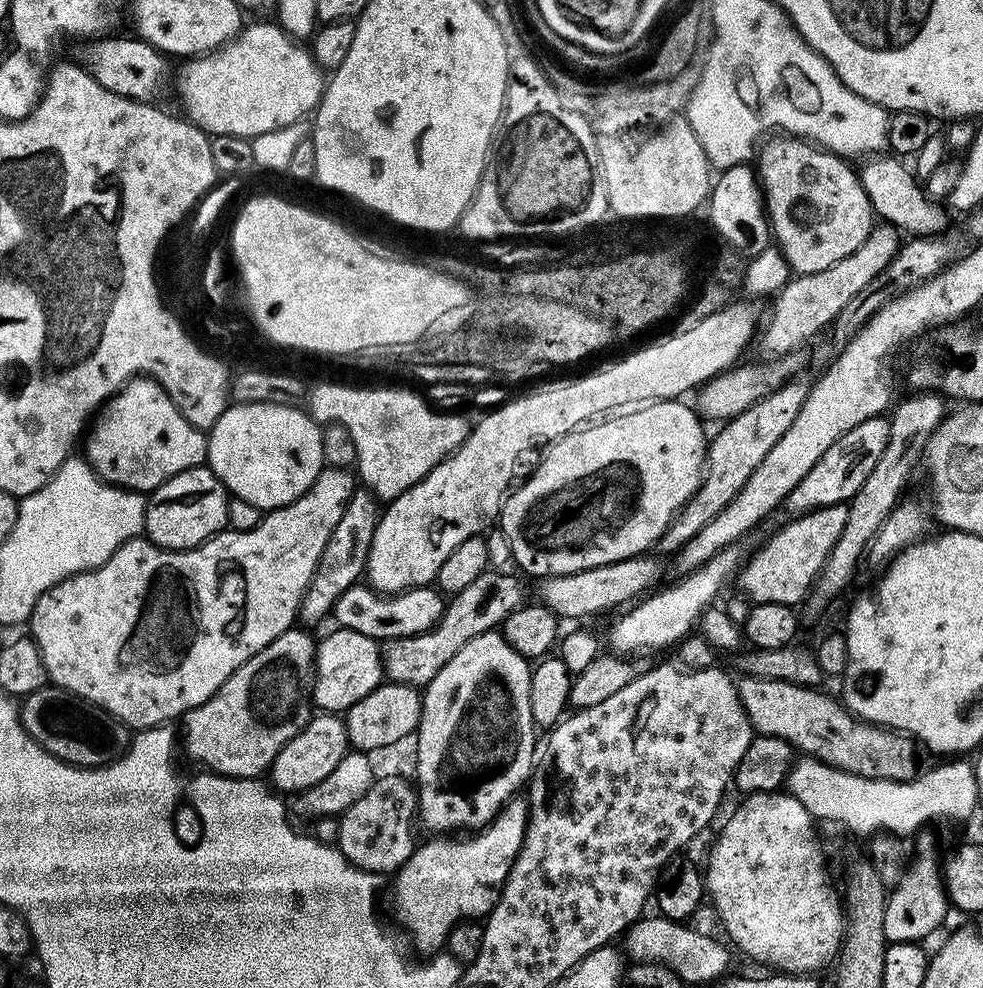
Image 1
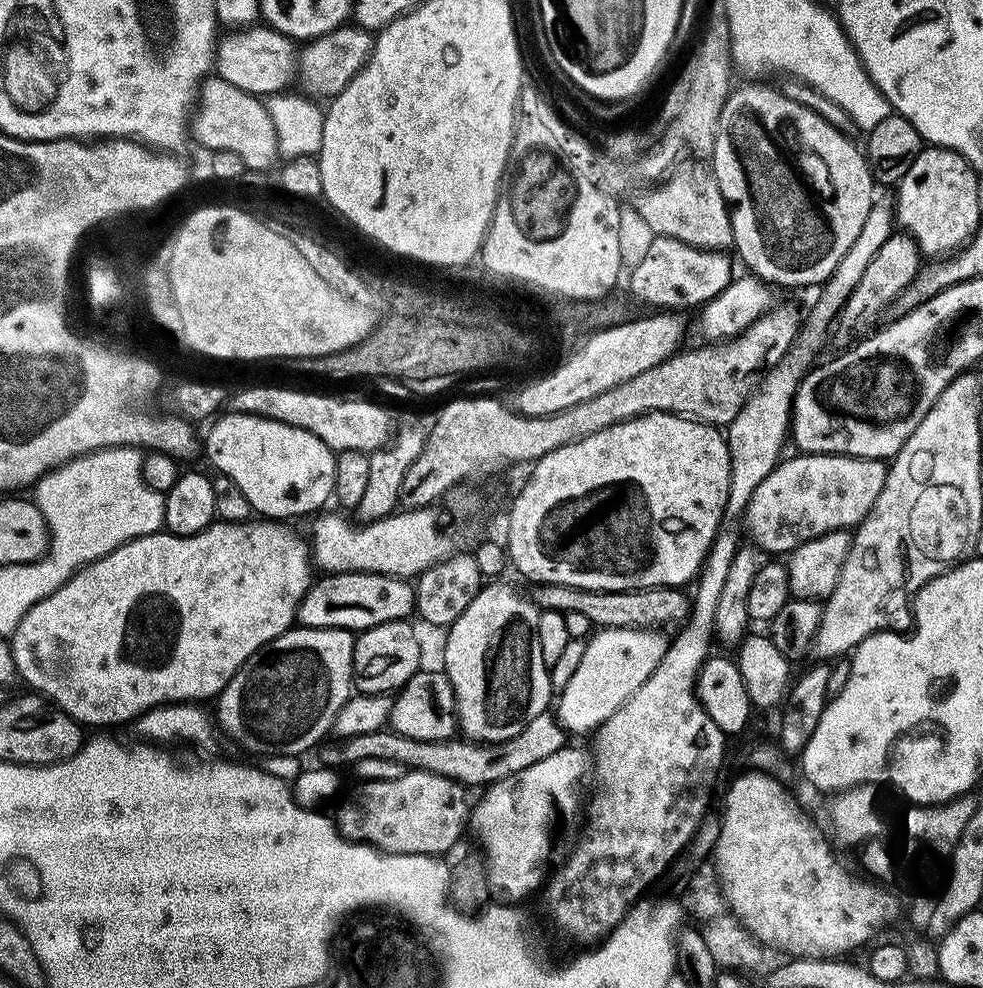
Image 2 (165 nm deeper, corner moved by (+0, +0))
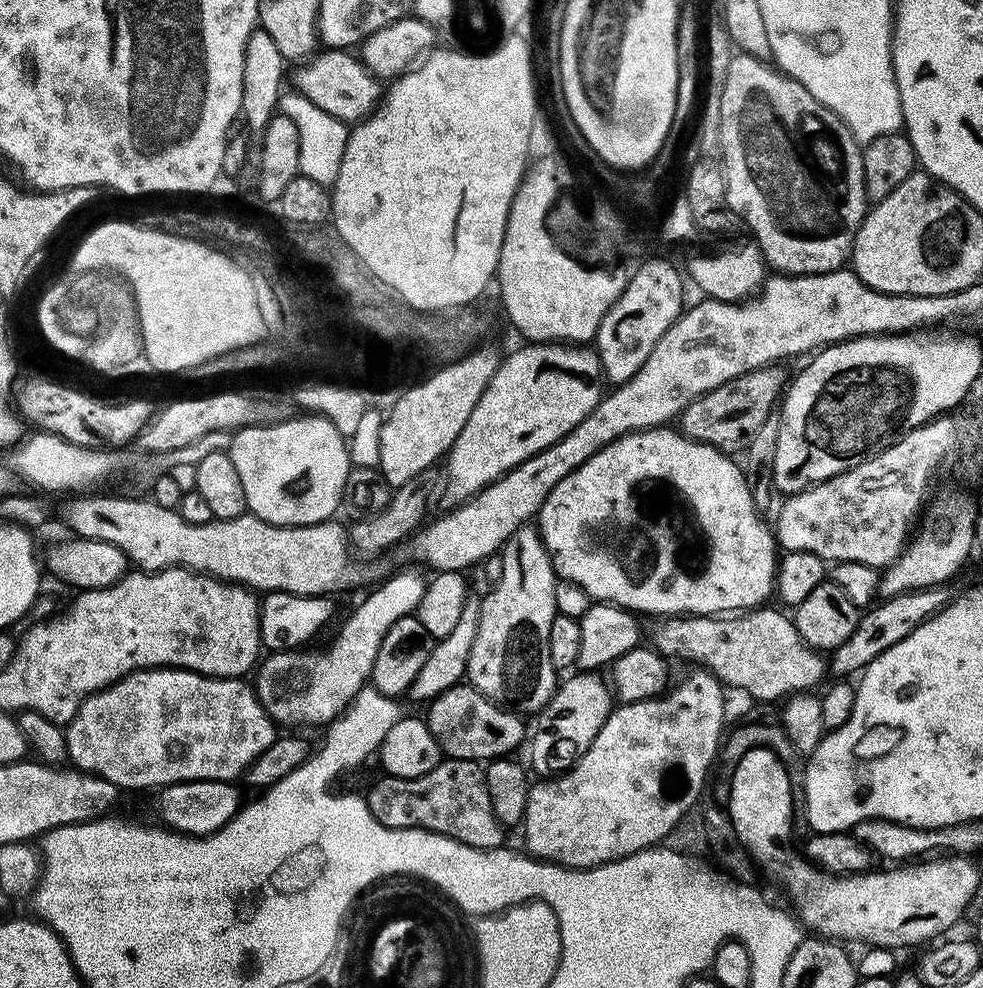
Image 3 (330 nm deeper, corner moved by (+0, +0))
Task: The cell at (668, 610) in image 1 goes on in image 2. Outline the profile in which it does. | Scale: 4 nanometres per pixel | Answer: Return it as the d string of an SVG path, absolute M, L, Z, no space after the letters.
M650 628L599 629L587 641L586 654L582 654L582 663L574 670L574 678L559 689L554 711L560 725L569 733L595 733L606 718L620 709L636 693L638 686L654 674L658 662L662 662L670 647L669 637L664 635L663 631Z

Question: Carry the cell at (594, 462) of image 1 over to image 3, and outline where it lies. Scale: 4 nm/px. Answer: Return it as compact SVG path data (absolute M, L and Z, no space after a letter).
M661 426L659 428L648 428L645 432L628 432L622 438L618 438L614 442L610 442L602 450L598 450L598 454L594 454L586 462L582 462L582 466L578 466L578 470L574 470L570 474L566 474L566 478L562 478L562 482L558 482L558 486L554 486L554 490L550 490L550 494L546 498L546 502L542 502L538 513L538 531L544 549L548 552L548 557L552 559L552 569L556 572L557 577L561 581L569 584L577 584L580 589L593 601L603 602L605 604L617 604L619 608L627 608L633 614L641 614L645 612L648 616L656 616L655 618L671 618L674 616L719 616L721 614L735 614L745 610L751 610L761 607L765 603L767 596L773 595L776 587L776 566L778 563L778 545L776 537L771 527L764 528L764 524L760 521L761 513L751 500L750 490L747 488L747 478L744 477L744 469L739 463L735 464L733 457L726 452L719 452L714 446L703 444L697 440L692 440L683 432L672 426Z

